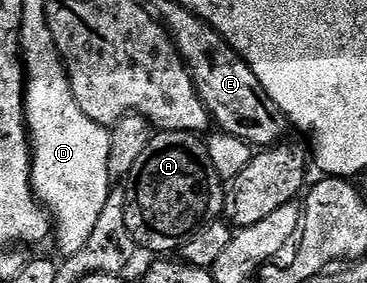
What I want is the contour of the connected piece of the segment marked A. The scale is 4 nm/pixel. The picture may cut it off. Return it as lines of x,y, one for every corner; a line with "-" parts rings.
154,132
151,143
143,147
143,155
135,159
129,173
125,191
125,214
127,231
131,231
133,242
142,250
150,249
153,255
169,255
180,250
183,243
195,231
218,220
225,211
225,185
223,178
215,171
209,158
206,142
196,133

